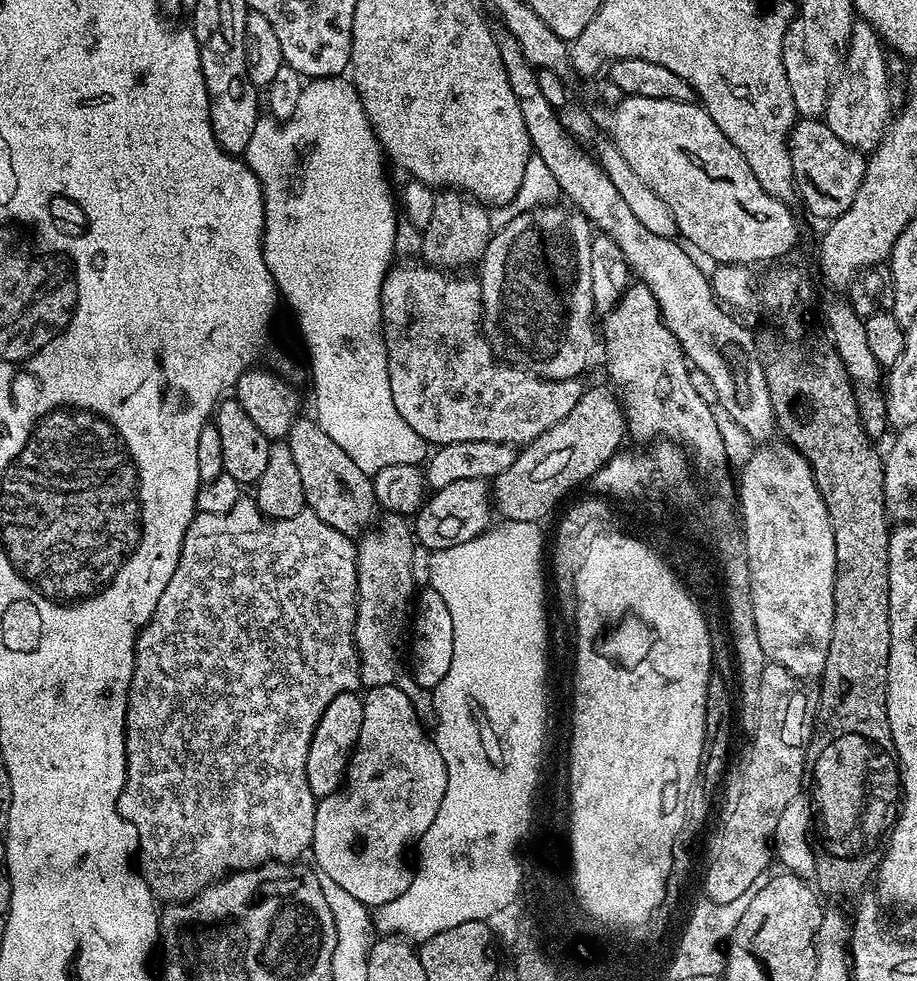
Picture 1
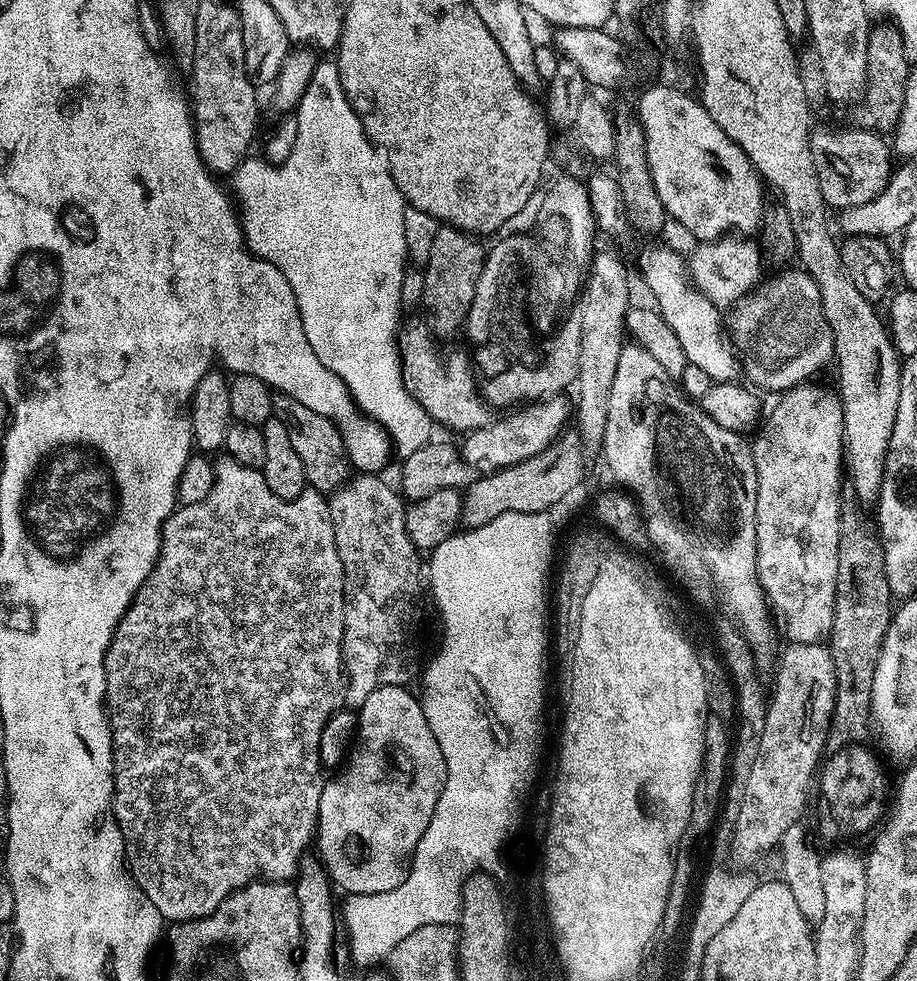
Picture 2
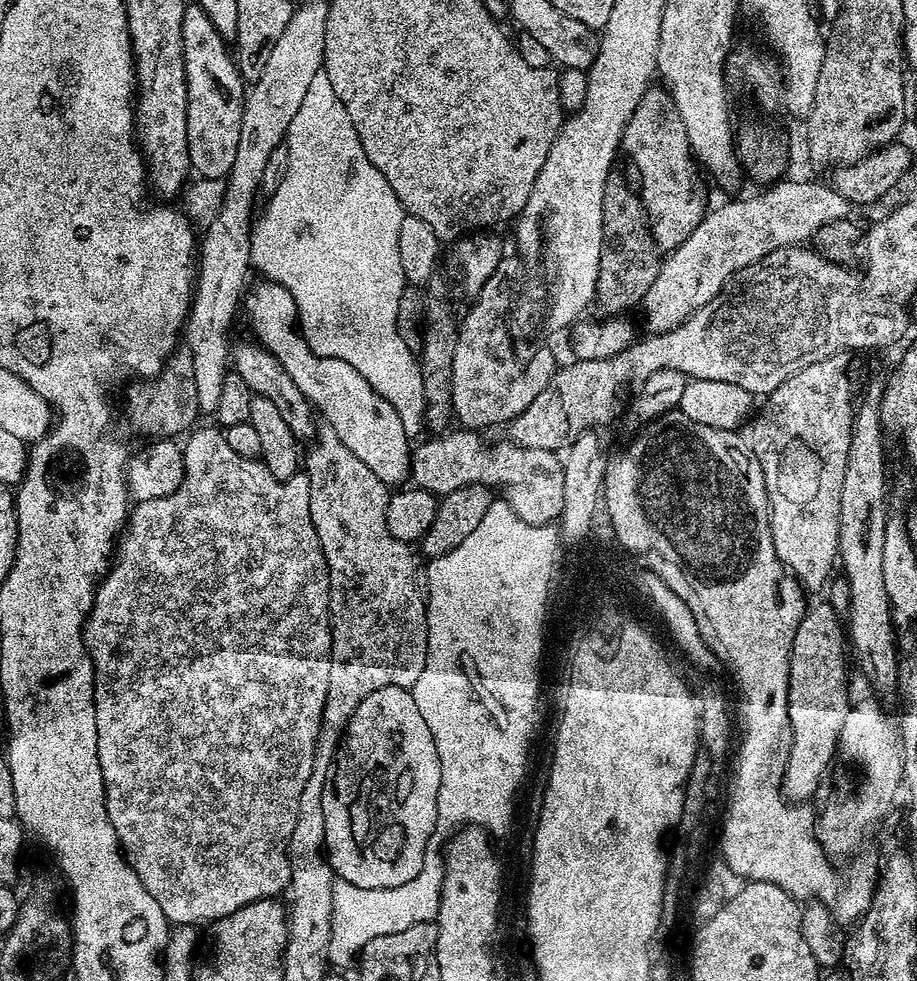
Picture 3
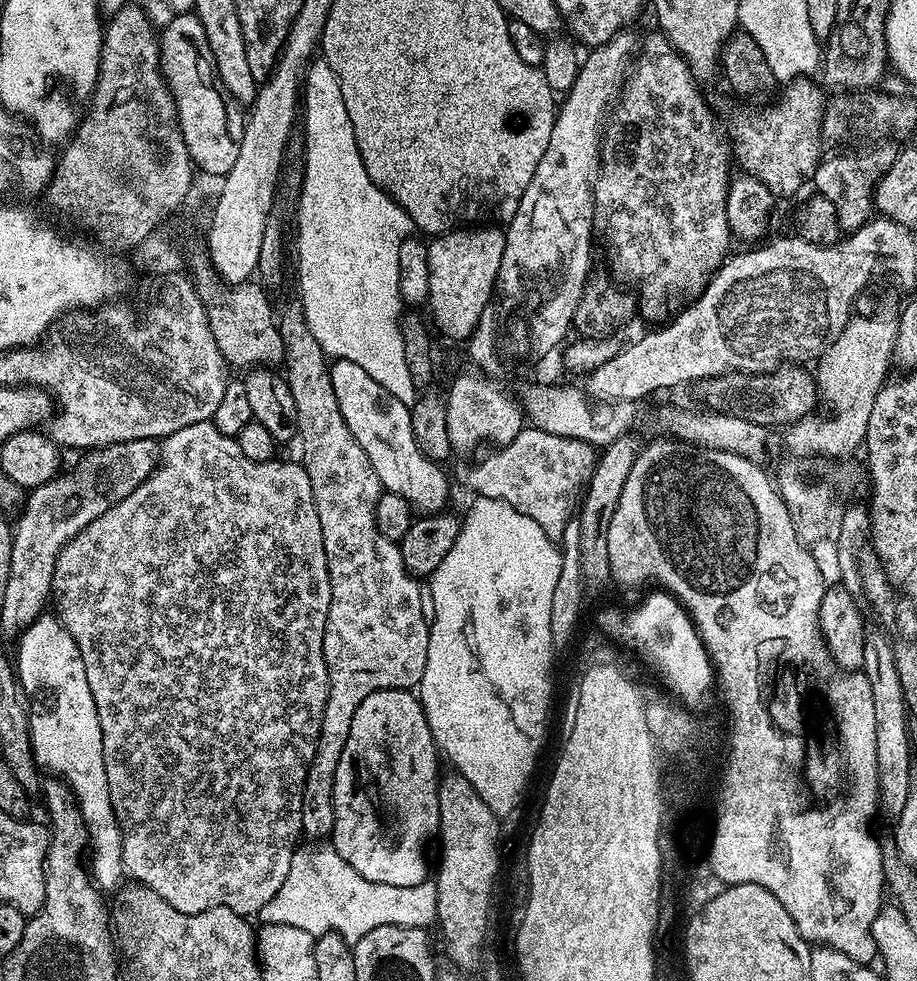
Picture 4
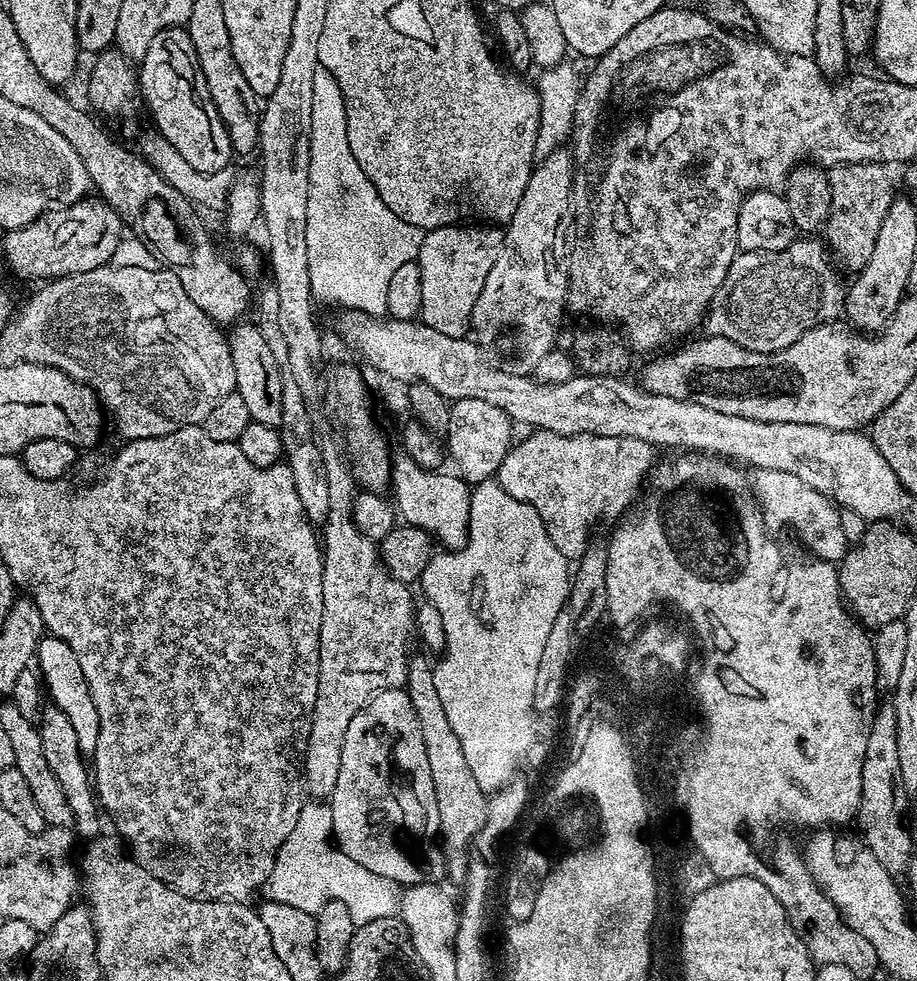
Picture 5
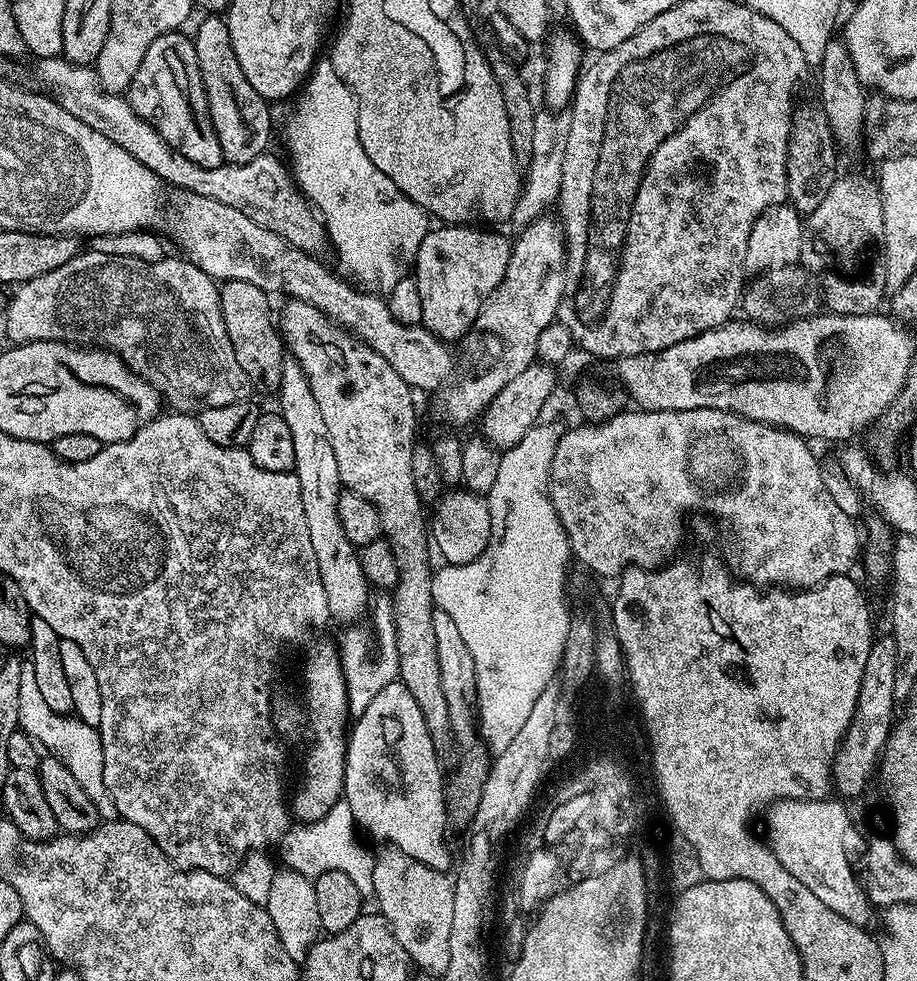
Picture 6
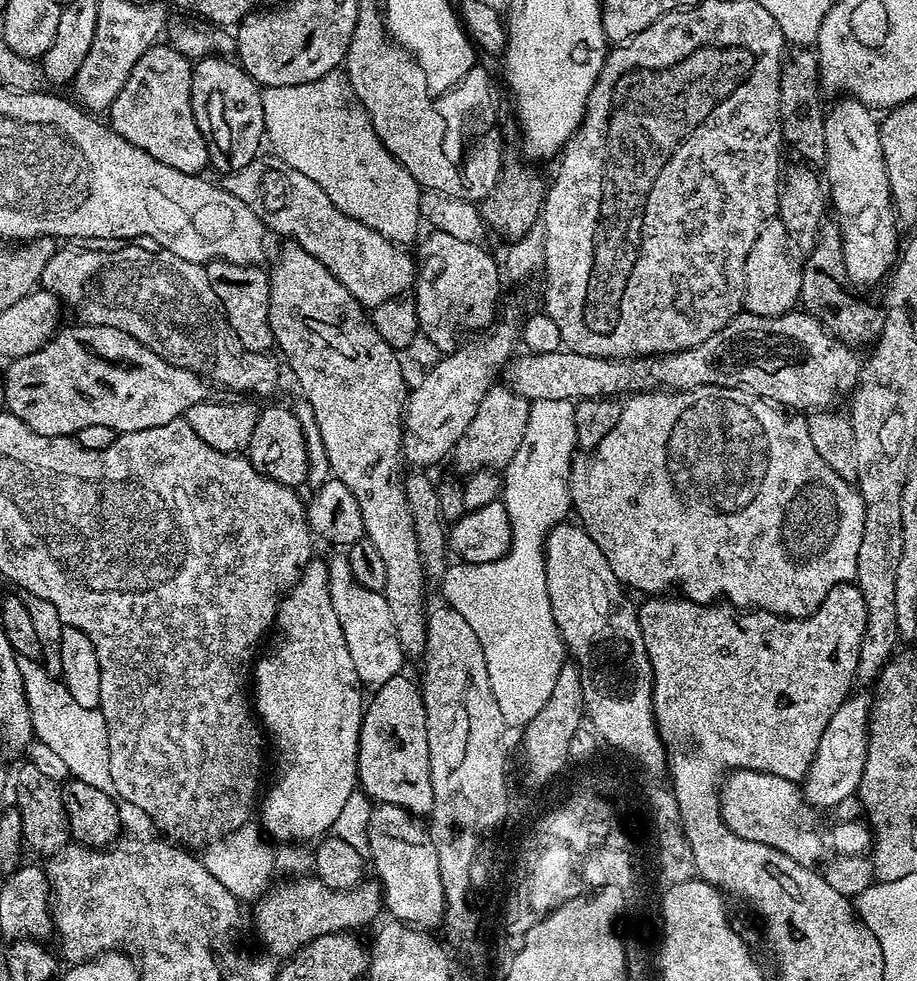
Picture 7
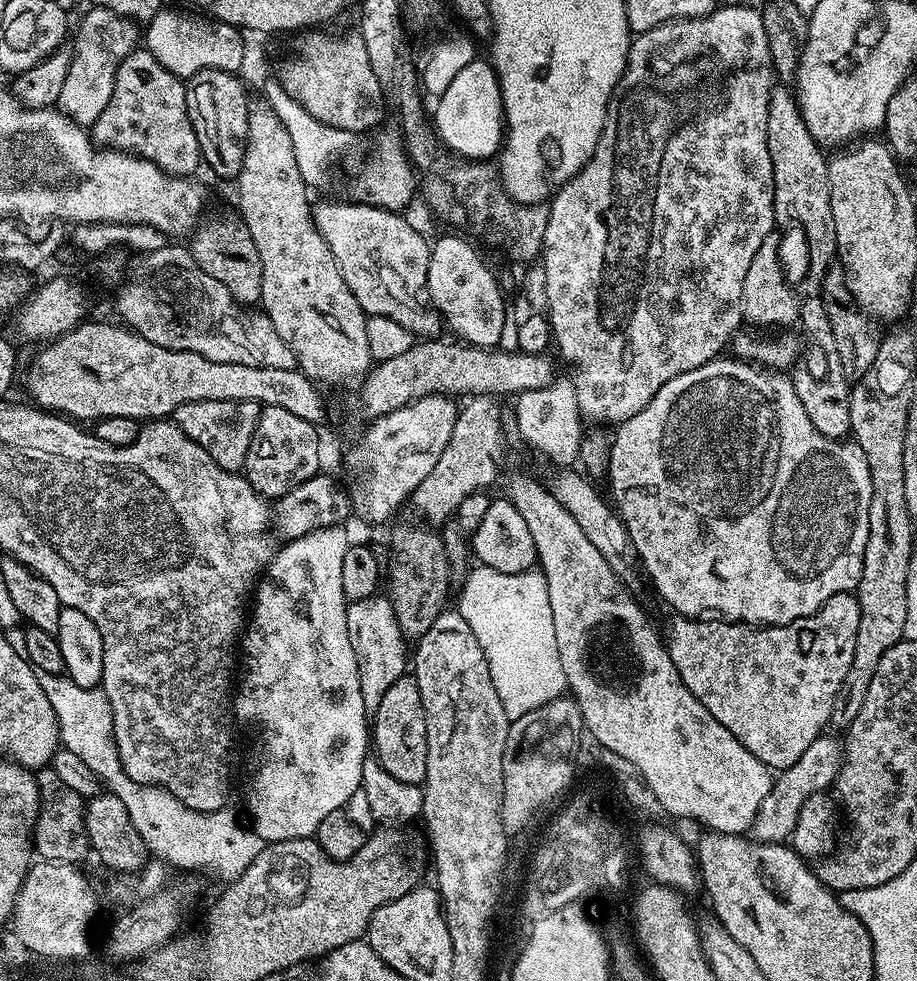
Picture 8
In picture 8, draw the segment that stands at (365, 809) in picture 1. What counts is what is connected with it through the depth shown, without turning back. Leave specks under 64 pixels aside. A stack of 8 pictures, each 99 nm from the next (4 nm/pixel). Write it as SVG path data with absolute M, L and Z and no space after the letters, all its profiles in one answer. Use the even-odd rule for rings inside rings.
M411 675L400 676L398 682L394 682L390 690L386 690L370 724L370 740L374 745L375 759L379 760L387 772L394 774L398 782L423 785L426 778L426 714L422 706L422 694L418 694L418 686Z

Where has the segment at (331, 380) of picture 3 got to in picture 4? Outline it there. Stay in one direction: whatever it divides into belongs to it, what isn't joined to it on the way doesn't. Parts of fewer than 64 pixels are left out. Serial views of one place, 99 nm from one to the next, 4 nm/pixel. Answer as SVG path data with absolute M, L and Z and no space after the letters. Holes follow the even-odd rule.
M337 360L331 365L330 371L334 398L338 398L338 410L342 410L342 418L346 418L346 426L350 426L350 434L354 434L358 446L366 450L366 458L370 458L370 466L374 466L374 474L378 474L381 489L406 498L406 502L411 504L417 513L439 513L448 500L448 480L440 469L443 467L435 460L428 460L426 454L418 450L409 405L398 402L398 398L394 398L390 390L378 386L378 382L374 382L374 378L370 378L370 374L362 370L362 366L354 366L354 362Z

